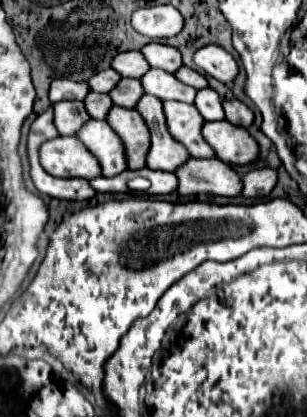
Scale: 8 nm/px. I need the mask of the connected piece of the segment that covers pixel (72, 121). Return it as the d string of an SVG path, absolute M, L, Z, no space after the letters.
M56 102L54 104L54 124L62 136L74 136L86 122L90 114L84 102Z

